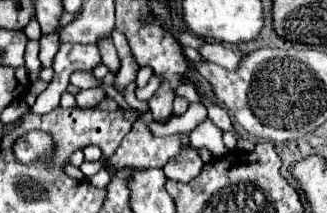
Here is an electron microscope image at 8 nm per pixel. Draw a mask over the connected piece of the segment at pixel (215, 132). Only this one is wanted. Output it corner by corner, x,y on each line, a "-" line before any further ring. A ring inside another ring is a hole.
203,122
199,124
191,134
189,134
189,140
191,140
191,146
193,148
207,148
213,156
221,156
227,152
223,140
221,140
221,130
217,126
213,126
211,122

